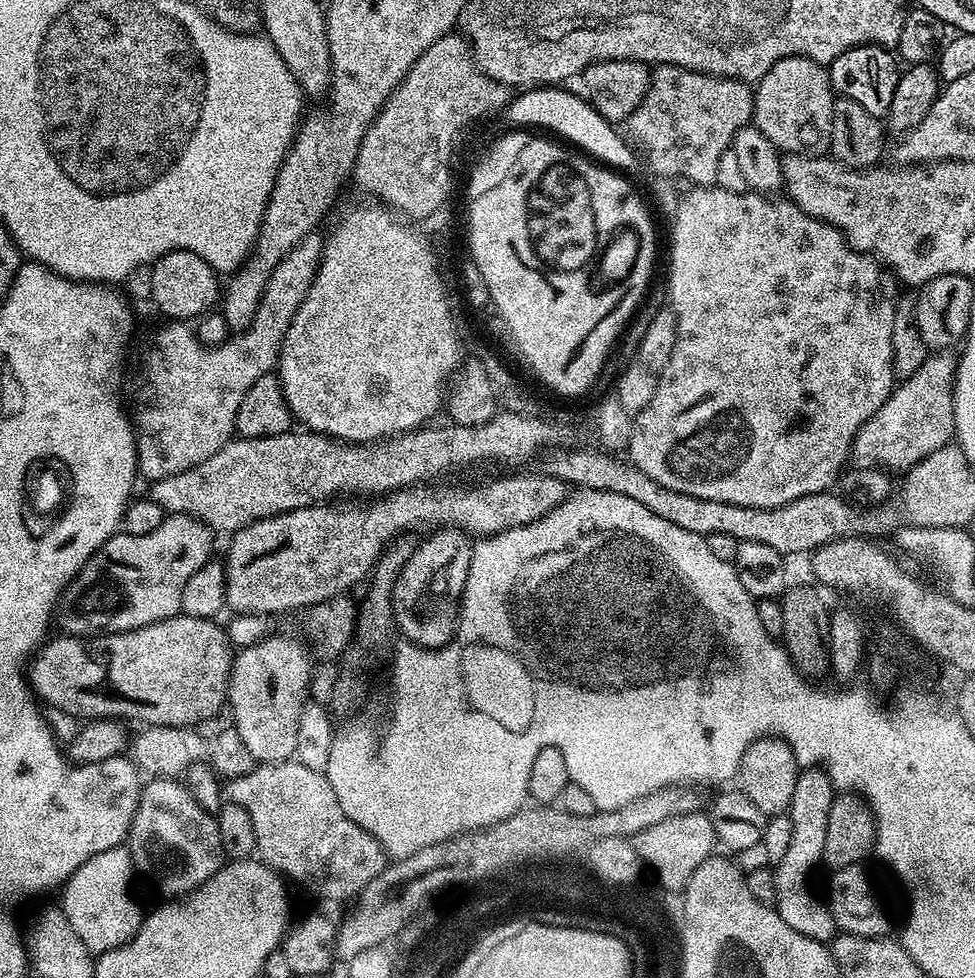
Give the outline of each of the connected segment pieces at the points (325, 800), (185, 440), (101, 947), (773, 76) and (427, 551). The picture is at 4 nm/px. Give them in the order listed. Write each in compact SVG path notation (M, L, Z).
M294 759L283 760L280 764L257 763L250 774L233 776L227 781L226 796L231 803L242 806L242 810L250 814L259 859L289 881L309 884L320 896L351 901L386 867L386 853L380 840L362 830L358 822L346 818L346 810L338 806L334 786L330 786L323 771L315 772Z
M319 231L306 234L306 238L302 238L302 242L298 242L294 246L294 250L290 250L290 254L286 254L286 258L282 258L282 262L278 262L278 266L274 266L274 274L270 274L270 282L266 282L266 290L258 302L258 310L246 331L235 333L235 335L218 346L206 346L197 338L195 331L184 322L164 322L164 325L153 334L152 345L149 346L148 353L144 356L144 369L140 372L140 393L136 396L136 416L134 412L136 462L139 475L143 479L145 476L145 481L161 480L170 474L178 474L182 470L190 470L190 466L198 466L198 462L206 462L206 458L210 458L210 454L218 454L218 450L222 450L222 446L233 439L236 431L238 406L242 406L242 398L246 398L246 390L250 390L250 386L254 386L254 382L258 382L258 378L269 375L280 363L280 347L284 345L286 330L290 330L294 314L298 310L298 306L302 306L302 302L306 298L306 294L316 277L316 271L320 268L320 259L324 257L325 237L320 235Z
M121 846L102 850L102 854L94 854L94 858L86 858L86 862L82 862L82 866L78 866L78 870L74 870L72 877L62 886L64 917L70 926L74 926L86 950L93 954L122 946L140 929L142 911L132 897L132 876L132 854L127 847Z
M787 56L758 81L754 88L754 127L770 142L774 142L781 153L824 154L832 143L832 81L825 65L816 64L805 56Z
M454 526L435 529L427 536L429 537L424 542L413 549L399 578L395 580L392 588L392 613L395 614L397 631L401 631L409 643L421 645L423 648L441 648L449 643L456 632L460 602L463 599L466 578L469 577L473 543L467 533Z

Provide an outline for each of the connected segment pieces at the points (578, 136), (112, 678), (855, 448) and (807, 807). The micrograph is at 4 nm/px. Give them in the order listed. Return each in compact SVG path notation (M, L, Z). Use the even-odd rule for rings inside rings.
M536 86L525 89L524 92L509 101L506 115L514 123L515 127L528 128L526 126L540 126L550 128L557 137L568 141L578 147L589 157L604 163L615 171L629 174L638 168L639 157L629 141L614 130L615 125L598 114L581 95L574 95L564 91L558 86ZM568 139L568 140L567 140ZM628 144L629 146L628 146ZM636 156L637 158L636 158Z
M177 614L150 626L125 632L106 632L94 637L60 634L57 640L49 639L31 657L26 668L28 683L45 705L48 703L68 716L77 716L80 722L129 716L132 720L141 720L139 723L144 726L200 726L196 724L214 719L220 707L225 707L228 679L232 676L234 645L227 631L216 623L215 619Z
M936 350L928 355L926 362L914 370L914 374L903 377L893 387L884 405L858 430L852 443L851 459L857 460L860 466L875 466L892 474L909 472L914 465L922 462L934 450L942 450L947 444L953 443L956 434L954 422L954 402L952 401L952 385L956 374L958 360L948 350Z
M808 766L800 772L798 782L794 782L794 798L790 802L786 815L794 830L790 834L790 847L785 856L775 861L776 913L790 926L790 930L798 930L798 934L806 934L806 938L814 938L825 942L837 935L838 929L832 917L831 907L823 899L812 893L808 879L816 867L821 867L826 846L826 826L830 823L830 806L834 799L832 780L828 773L819 766Z

